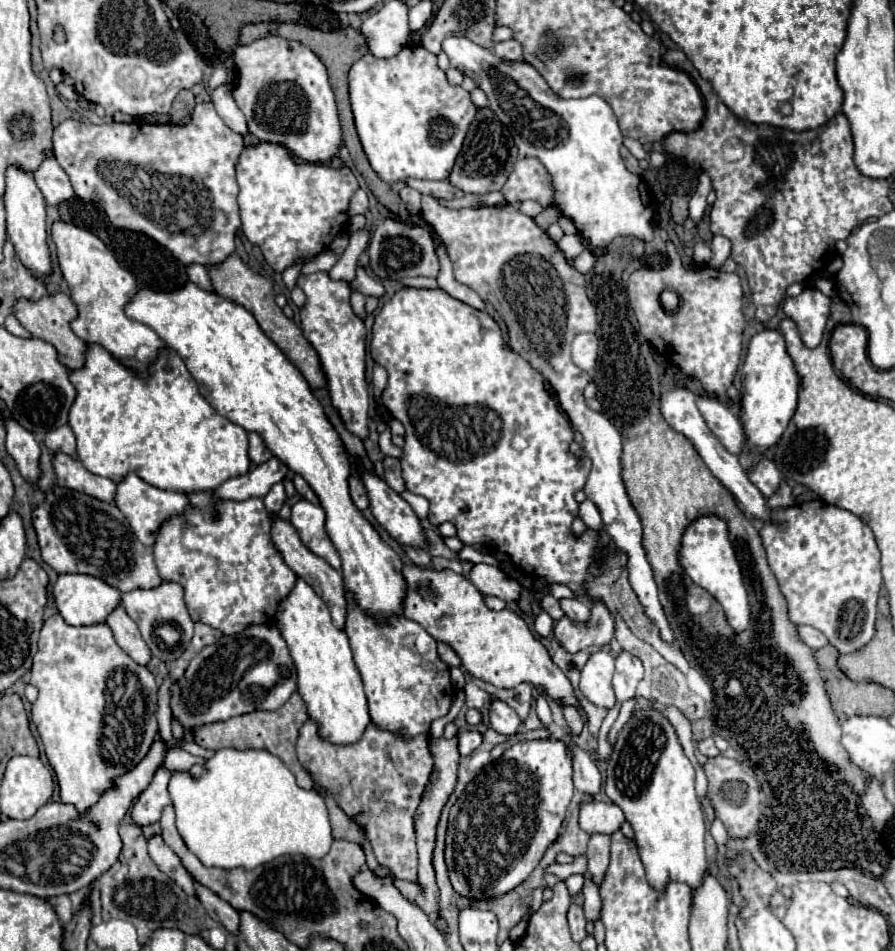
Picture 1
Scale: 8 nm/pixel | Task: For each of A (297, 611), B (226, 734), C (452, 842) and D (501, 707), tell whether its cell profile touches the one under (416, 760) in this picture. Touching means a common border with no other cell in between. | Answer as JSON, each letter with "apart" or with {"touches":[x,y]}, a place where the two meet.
{"A":{"touches":[332,741]},"B":{"touches":[297,755]},"C":"apart","D":"apart"}

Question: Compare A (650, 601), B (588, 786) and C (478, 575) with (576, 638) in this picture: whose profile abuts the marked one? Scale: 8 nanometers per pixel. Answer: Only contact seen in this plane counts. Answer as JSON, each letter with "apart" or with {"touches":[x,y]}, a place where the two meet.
{"A":"apart","B":"apart","C":"apart"}

